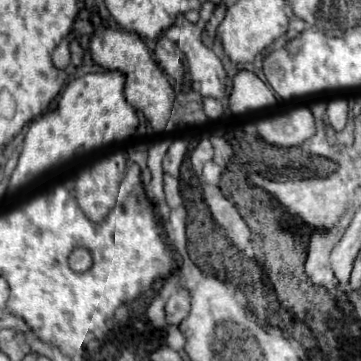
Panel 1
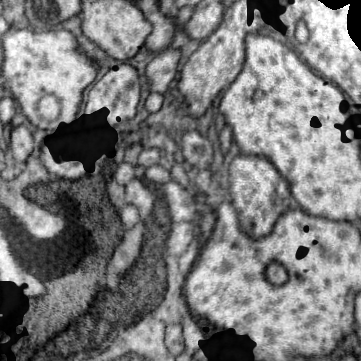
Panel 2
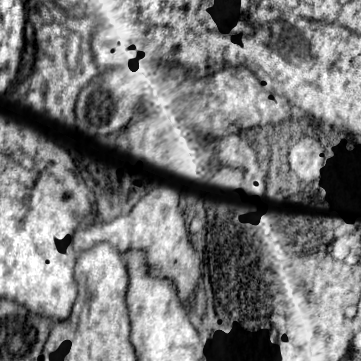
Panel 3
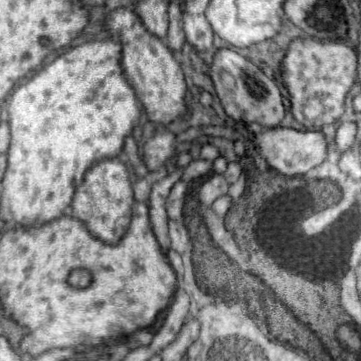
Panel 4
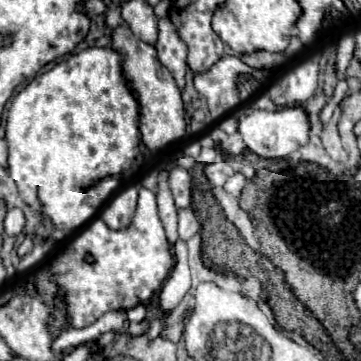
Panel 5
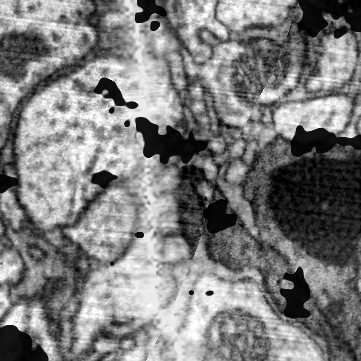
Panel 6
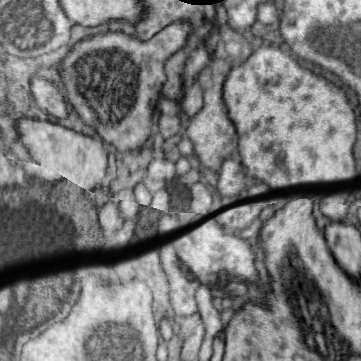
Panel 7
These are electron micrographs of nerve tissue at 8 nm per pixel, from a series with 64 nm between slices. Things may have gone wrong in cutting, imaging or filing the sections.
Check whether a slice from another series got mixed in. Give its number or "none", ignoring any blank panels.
3

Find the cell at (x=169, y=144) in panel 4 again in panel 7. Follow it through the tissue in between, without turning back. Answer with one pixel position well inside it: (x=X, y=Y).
(x=230, y=174)

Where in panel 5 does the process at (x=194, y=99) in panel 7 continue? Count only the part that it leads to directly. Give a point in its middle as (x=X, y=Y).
(x=171, y=49)

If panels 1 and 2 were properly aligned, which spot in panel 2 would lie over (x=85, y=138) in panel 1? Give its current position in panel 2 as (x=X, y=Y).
(x=281, y=100)

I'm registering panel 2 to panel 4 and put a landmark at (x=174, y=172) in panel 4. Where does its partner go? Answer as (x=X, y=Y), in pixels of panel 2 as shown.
(x=183, y=176)

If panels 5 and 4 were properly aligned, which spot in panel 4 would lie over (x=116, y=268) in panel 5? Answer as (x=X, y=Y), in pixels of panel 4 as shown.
(x=112, y=285)

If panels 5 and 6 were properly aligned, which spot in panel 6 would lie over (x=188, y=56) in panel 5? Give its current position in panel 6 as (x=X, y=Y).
(x=187, y=49)

